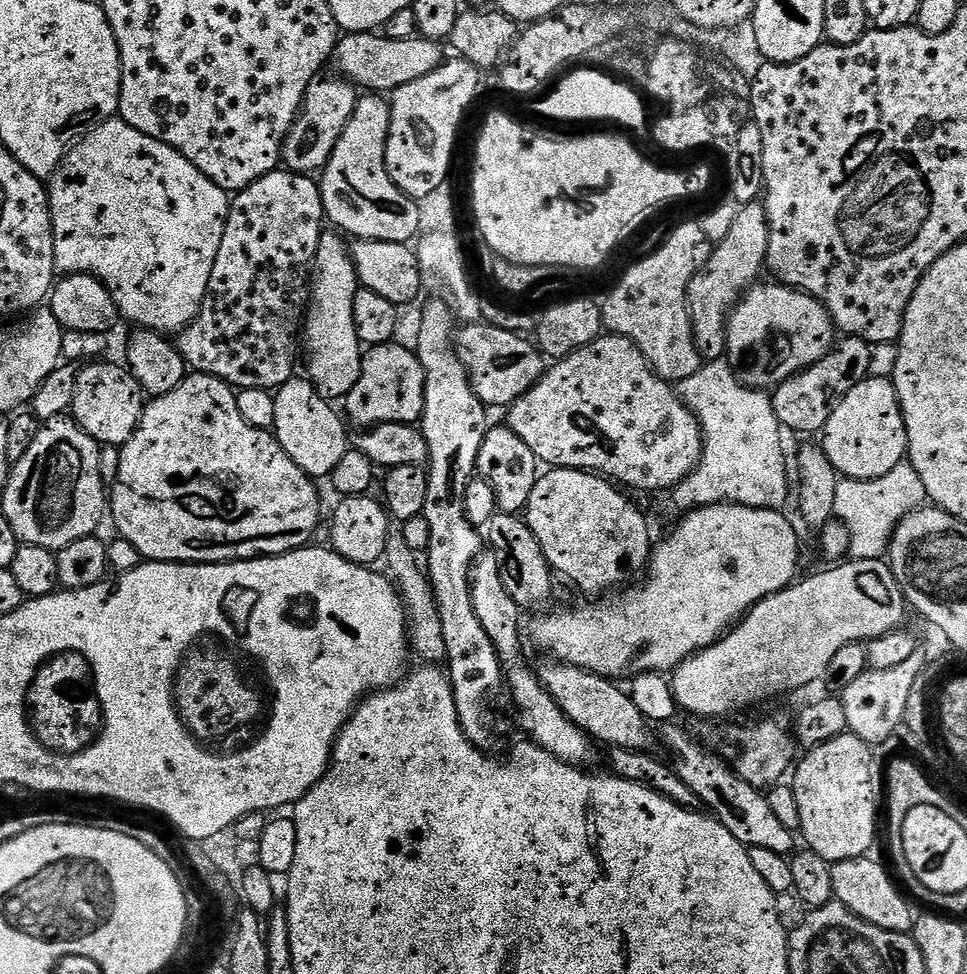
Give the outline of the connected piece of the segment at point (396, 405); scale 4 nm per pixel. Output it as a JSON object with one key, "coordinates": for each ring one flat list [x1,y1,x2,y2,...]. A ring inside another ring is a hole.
{"coordinates":[[393,342,390,344,373,344,371,347,367,349,363,353,361,362,360,362,360,377,358,378,358,382,354,382,354,390,350,390,350,394,343,401,342,404,343,411,346,413,348,411,347,419,354,423,360,424,356,426,371,426,373,424,389,424,390,422,398,422,399,424,416,424,419,421,420,416,424,412,424,371,422,370,422,366,418,362,418,358,416,357,415,351,411,347,403,348,400,345,400,342]]}

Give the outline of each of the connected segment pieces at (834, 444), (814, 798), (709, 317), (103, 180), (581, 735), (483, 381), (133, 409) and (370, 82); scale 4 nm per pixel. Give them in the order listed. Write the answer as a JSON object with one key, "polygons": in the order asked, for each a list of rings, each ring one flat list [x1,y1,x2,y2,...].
{"polygons":[[[869,376,842,397,826,422,822,447,836,471,849,480,882,478,904,462,908,455,906,422,891,379]],[[845,734,838,738,830,738,830,742,822,742,817,748,807,749,804,757,799,757,790,783,794,790,794,798,798,800,798,815,802,818,799,835,804,836,807,851,818,854,829,864,834,865,843,860,858,860,869,855,868,852,878,840,876,819,882,816,882,768,876,765,872,757,873,749,862,738]],[[763,203,743,205,737,211,734,224,725,240,713,247,712,257,698,269,692,281,688,283,688,313,692,319,694,346,701,361,725,359,728,350,728,318,732,315,733,308,740,303,740,297,761,279,760,271,763,273,768,263,769,242,770,230]],[[113,118,102,122,94,131,88,133,83,140,72,145,67,156,51,176,47,185,52,229,54,230,54,262,57,273,69,276,93,276,101,280,116,303,116,311,137,329,158,332,161,334,179,334,196,319,200,313,202,302,206,298,206,290,210,286,210,274,214,270,214,262,218,258,218,246,222,246,222,234,228,224,230,207,229,193,222,191,198,166,194,166,178,150,166,146,166,142,158,142,158,138,150,138,150,134,142,134,142,130,134,130,125,120]],[[491,550,481,551,480,557,470,570,470,590,474,614,478,614,478,622,482,622,482,630,494,642,501,665,506,673,506,688,512,691,512,700,520,707,524,715,524,728,529,732,531,743,549,752,554,758,566,762,575,768,587,769,588,763,595,758,594,741,578,727,557,706,554,698,544,688,537,673,524,665,524,648,520,645,520,616,522,609,514,598,502,586,502,574,498,566,498,558]],[[487,322,464,324,456,334,456,353,462,366,466,366,474,394,492,410,507,409,529,392,546,371,545,357,531,339,518,332,495,328]],[[88,362,76,373,71,419,101,446,123,446,136,433,144,413,146,394,138,386,127,367]],[[350,32,339,37,336,51,334,53,334,64,341,68,343,75,357,89,367,90,372,94,391,94,396,89,406,86,406,82,418,82,418,78,426,78,446,59,441,45,435,40,413,38,411,40,387,40,383,34,376,32]]]}

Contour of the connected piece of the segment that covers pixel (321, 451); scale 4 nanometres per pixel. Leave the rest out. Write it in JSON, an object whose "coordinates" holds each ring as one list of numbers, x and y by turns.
{"coordinates":[[293,378,287,380,281,388,275,389,274,395,274,435,276,440,290,454,290,458,307,476,313,478,331,477,334,466,342,454,350,451,350,432,344,429,345,421,341,413,335,412,333,405,318,394,311,380]]}

